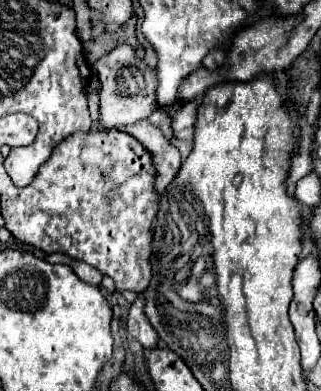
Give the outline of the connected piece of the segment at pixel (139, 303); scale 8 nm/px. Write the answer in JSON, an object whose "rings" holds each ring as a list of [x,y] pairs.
{"rings":[[[139,294],[139,298],[133,302],[131,310],[129,310],[129,318],[127,318],[127,332],[137,338],[143,348],[155,348],[159,336],[155,334],[153,326],[147,322],[145,314],[143,314],[143,294]]]}

